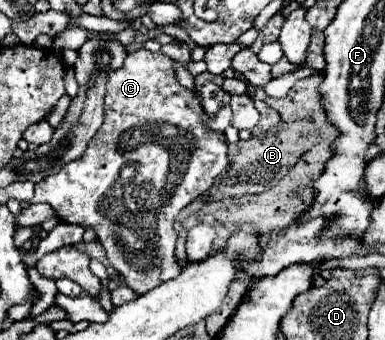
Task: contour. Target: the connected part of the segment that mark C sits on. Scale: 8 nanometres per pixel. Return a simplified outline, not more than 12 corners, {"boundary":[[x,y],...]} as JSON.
{"boundary":[[168,56],[110,72],[84,156],[28,202],[90,226],[136,294],[226,168]]}

